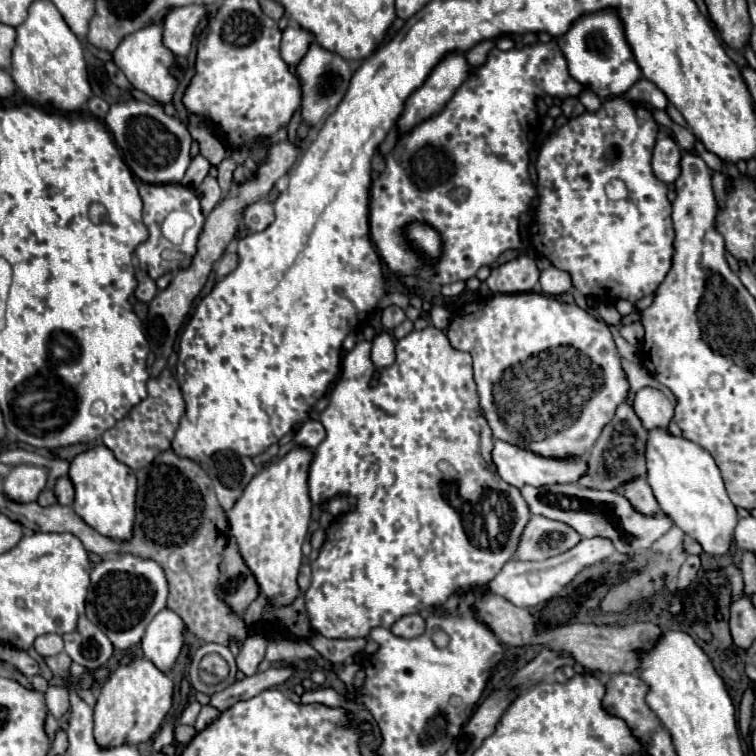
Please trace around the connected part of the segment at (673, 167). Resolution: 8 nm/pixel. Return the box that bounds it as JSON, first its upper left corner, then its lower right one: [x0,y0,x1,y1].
[653,137,681,183]

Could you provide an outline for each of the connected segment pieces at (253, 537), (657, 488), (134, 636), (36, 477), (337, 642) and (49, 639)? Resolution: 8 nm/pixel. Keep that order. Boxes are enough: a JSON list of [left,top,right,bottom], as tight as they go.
[[227,447,313,605],[647,429,739,555],[85,555,167,649],[1,465,47,503],[307,635,367,663],[33,635,63,657]]

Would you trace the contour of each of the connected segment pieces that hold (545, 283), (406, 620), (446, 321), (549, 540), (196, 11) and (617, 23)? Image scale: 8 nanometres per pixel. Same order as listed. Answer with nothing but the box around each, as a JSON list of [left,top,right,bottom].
[[539,267,573,295],[391,615,425,639],[429,306,451,330],[515,515,581,561],[163,5,205,57],[557,9,641,97]]

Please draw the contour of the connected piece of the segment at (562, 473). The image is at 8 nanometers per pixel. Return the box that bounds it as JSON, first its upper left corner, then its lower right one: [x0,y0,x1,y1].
[491,439,587,487]

